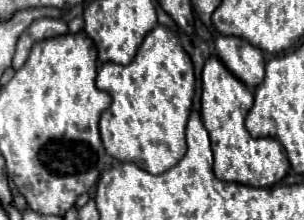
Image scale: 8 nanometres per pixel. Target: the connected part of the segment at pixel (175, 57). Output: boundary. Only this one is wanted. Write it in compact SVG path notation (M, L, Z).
M157 25L153 31L149 31L135 59L129 65L123 67L117 63L105 63L97 73L97 87L109 93L113 99L111 107L103 111L101 121L99 121L101 139L111 157L119 161L131 161L139 165L141 169L153 175L159 175L171 169L185 155L187 151L185 127L187 127L193 93L195 93L195 73L193 73L193 63L189 55L185 53L183 45L179 43L177 35L171 29Z

